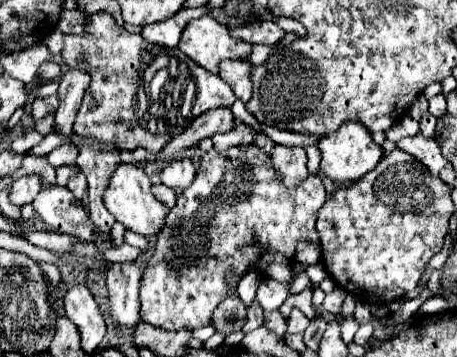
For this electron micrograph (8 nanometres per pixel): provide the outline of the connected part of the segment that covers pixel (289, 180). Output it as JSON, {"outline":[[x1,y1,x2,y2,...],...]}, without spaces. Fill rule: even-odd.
{"outline":[[274,146,272,152,272,166,278,172,278,178,282,186,286,188,296,188,308,178,308,168,306,168,306,152,304,148,284,148,284,146]]}

